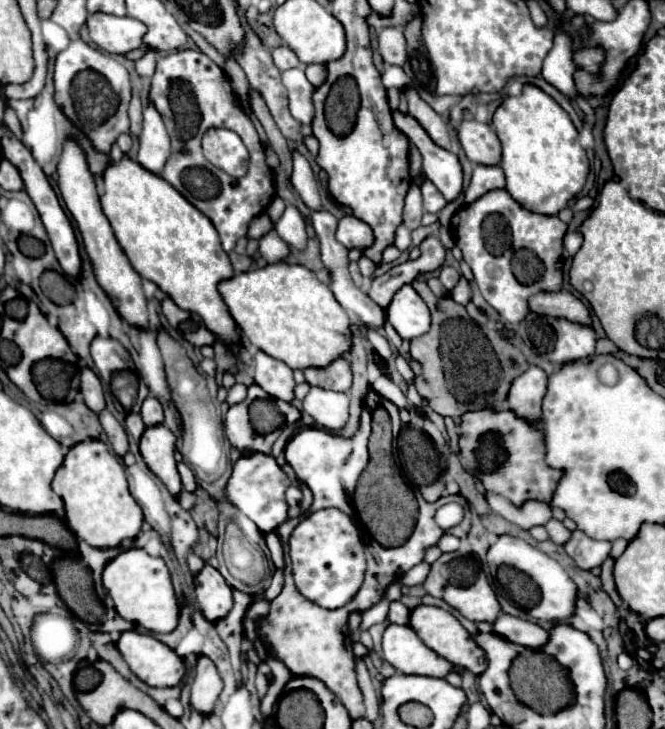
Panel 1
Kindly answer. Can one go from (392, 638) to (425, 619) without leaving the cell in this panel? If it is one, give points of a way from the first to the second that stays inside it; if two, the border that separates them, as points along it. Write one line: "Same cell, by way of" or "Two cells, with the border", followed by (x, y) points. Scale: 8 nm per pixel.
Two cells, with the border (410, 626), (429, 649), (432, 649), (437, 655), (441, 655), (441, 657), (453, 663), (454, 668)

